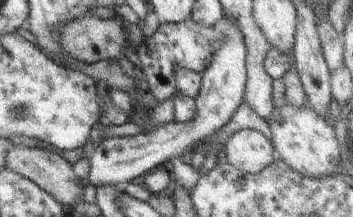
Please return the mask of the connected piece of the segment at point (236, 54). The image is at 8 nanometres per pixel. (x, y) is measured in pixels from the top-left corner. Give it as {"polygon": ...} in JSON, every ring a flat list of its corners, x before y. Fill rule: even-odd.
{"polygon":[[224,16,218,27,223,32,223,44,213,54,211,64,203,72,201,91,195,99,197,116,185,124,173,121,159,125,153,132,145,131,136,136,103,138,88,160,87,180,89,184,95,188,97,186,119,187,154,169,169,168,171,159,186,159,197,146,202,145,202,141,207,136,211,136,213,132,217,132,231,121,243,103,243,94,245,94,247,46,244,35,241,34,241,28,227,16]]}

